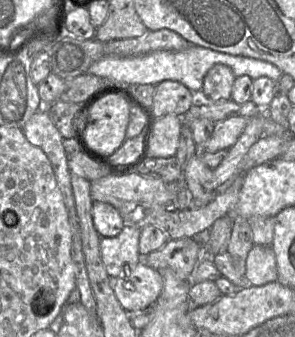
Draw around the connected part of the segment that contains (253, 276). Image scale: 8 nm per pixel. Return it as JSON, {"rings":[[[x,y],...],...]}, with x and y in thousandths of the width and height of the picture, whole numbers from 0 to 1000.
{"rings":[[[861,727],[847,739],[831,828],[854,849],[892,849],[942,831],[936,763],[919,730]]]}

